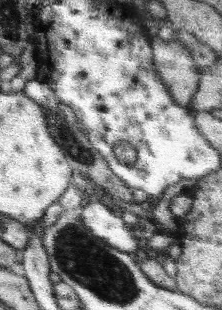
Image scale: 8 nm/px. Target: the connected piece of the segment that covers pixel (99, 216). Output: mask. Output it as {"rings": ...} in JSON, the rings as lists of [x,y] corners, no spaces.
{"rings":[[[101,201],[89,202],[85,203],[83,210],[83,221],[91,230],[91,234],[123,254],[136,252],[137,240],[127,228],[128,224],[125,224],[119,216],[115,216],[107,208],[107,204],[101,204]]]}

